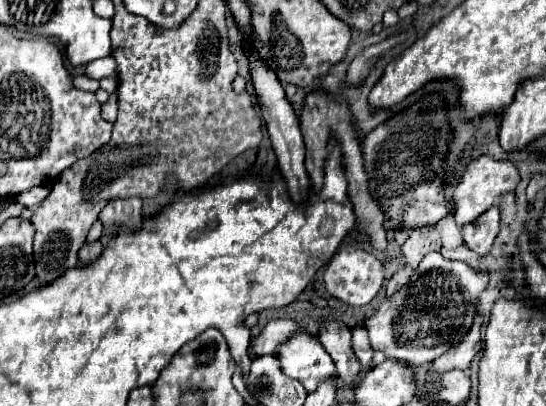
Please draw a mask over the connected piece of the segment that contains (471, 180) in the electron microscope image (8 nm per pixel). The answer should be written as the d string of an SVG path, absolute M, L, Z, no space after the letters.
M481 155L479 159L471 161L465 167L459 183L453 189L451 201L453 201L455 223L459 227L463 227L463 225L475 221L481 213L485 213L485 209L489 209L497 203L497 197L501 197L505 193L511 193L517 187L517 183L519 183L519 173L517 173L515 163L511 163L511 161L495 161L489 155Z

